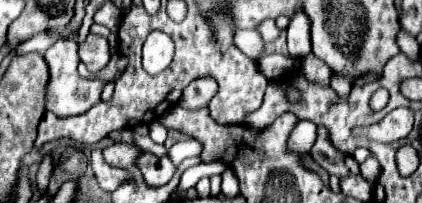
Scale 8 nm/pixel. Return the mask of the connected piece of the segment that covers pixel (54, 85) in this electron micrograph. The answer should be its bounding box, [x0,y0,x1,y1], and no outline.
[42,39,102,117]

